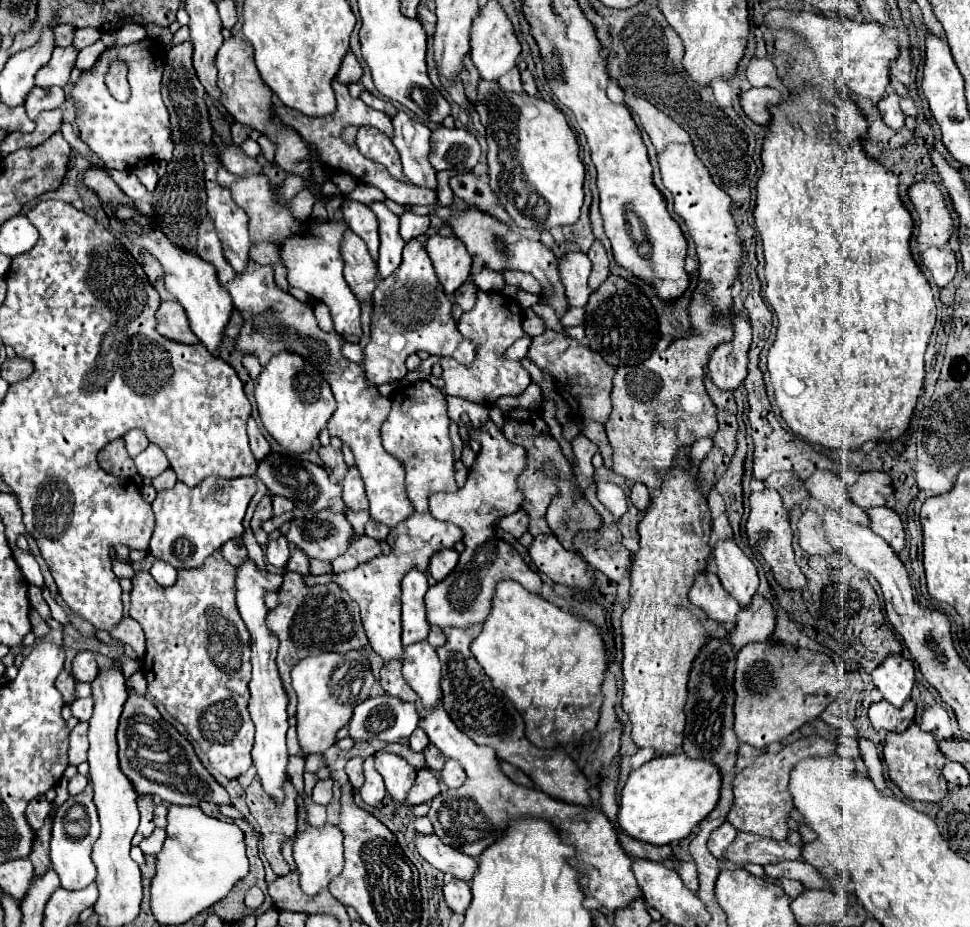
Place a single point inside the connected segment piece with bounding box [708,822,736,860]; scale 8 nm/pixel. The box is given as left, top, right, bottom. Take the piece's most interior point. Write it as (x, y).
(721, 839)

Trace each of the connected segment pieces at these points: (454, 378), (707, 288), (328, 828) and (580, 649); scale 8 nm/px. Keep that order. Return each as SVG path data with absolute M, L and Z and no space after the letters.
M476 292L476 304L470 312L464 312L458 330L464 338L476 344L476 358L472 364L460 364L454 358L440 358L442 366L442 380L444 380L444 390L448 396L460 396L470 402L478 402L484 406L494 404L500 396L520 396L532 382L530 372L524 370L520 362L508 360L504 354L506 350L524 336L522 330L522 318L520 318L522 308L518 306L516 300L504 298L500 292Z
M680 144L668 146L668 150L658 156L658 164L662 182L674 196L674 212L686 222L700 262L698 282L688 306L692 334L672 342L664 352L654 352L640 366L617 368L612 390L612 414L604 422L612 446L612 472L632 482L646 484L651 498L660 492L662 476L658 476L658 470L670 468L680 446L692 446L692 442L702 436L714 436L714 404L704 402L700 414L688 414L680 400L684 394L696 394L700 400L706 398L704 374L710 354L720 344L732 342L734 338L734 282L742 266L742 244L730 212L732 200L712 182L694 148Z
M308 816L304 820L306 820L306 826L296 834L292 850L294 850L294 862L300 872L300 886L308 896L314 896L320 892L320 888L326 888L328 882L342 870L342 864L344 864L342 832L332 822L326 822L322 828L316 828L308 822Z
M502 580L496 584L492 610L484 620L482 632L472 642L470 650L478 664L484 668L484 672L490 676L494 686L512 700L520 714L530 708L538 710L538 722L526 722L528 736L536 742L536 746L578 742L588 730L596 728L604 702L602 684L608 666L608 656L598 628L586 618L570 614L558 608L556 604L540 598L538 594L530 594L514 580Z

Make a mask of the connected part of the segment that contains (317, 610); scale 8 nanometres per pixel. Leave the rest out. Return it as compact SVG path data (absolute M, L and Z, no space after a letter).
M284 572L284 584L280 588L280 604L268 612L266 626L268 630L280 640L278 646L278 672L284 684L284 690L288 694L288 716L292 718L296 714L296 696L290 686L290 670L296 664L296 660L302 660L310 654L322 654L322 652L348 652L348 650L364 650L368 644L360 614L356 610L356 602L344 594L338 586L324 584L306 588L302 582L302 576L296 572Z

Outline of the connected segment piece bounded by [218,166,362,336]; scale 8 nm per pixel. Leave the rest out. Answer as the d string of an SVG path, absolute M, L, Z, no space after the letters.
M226 166L218 168L218 182L226 190L232 192L234 202L248 214L248 230L250 230L250 242L260 244L268 242L274 244L280 252L282 264L288 270L288 282L294 288L304 290L308 296L312 296L316 302L324 302L330 308L334 328L340 336L344 334L362 334L360 326L360 302L356 302L356 296L352 290L348 290L348 284L342 276L344 270L344 258L340 254L342 238L346 232L346 222L314 222L314 220L296 220L288 208L290 200L306 188L306 180L300 174L286 174L282 184L272 188L266 174L248 174L248 176L236 176Z

